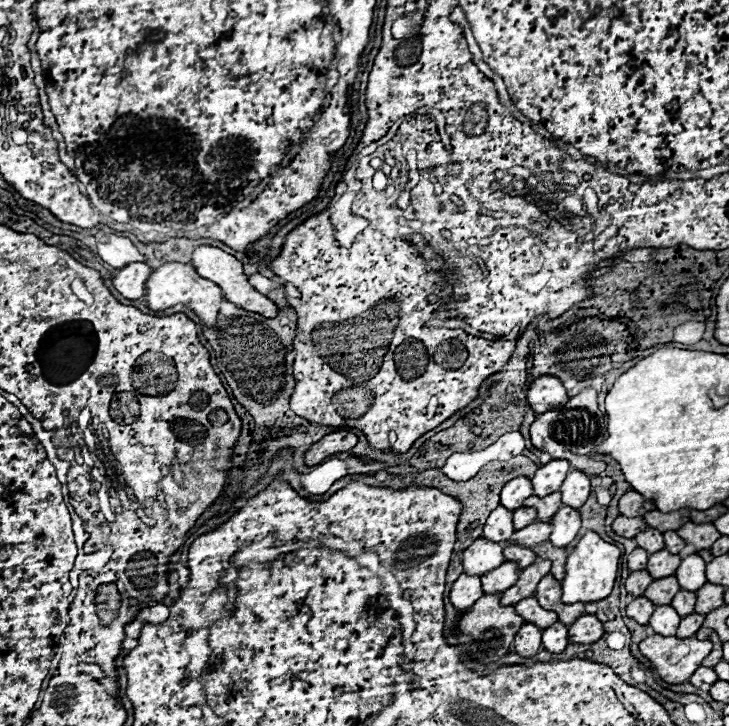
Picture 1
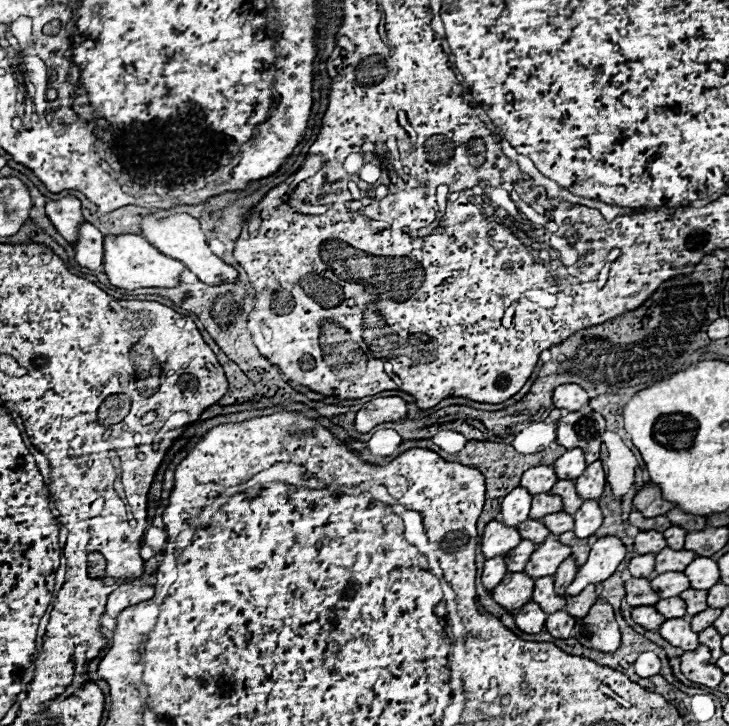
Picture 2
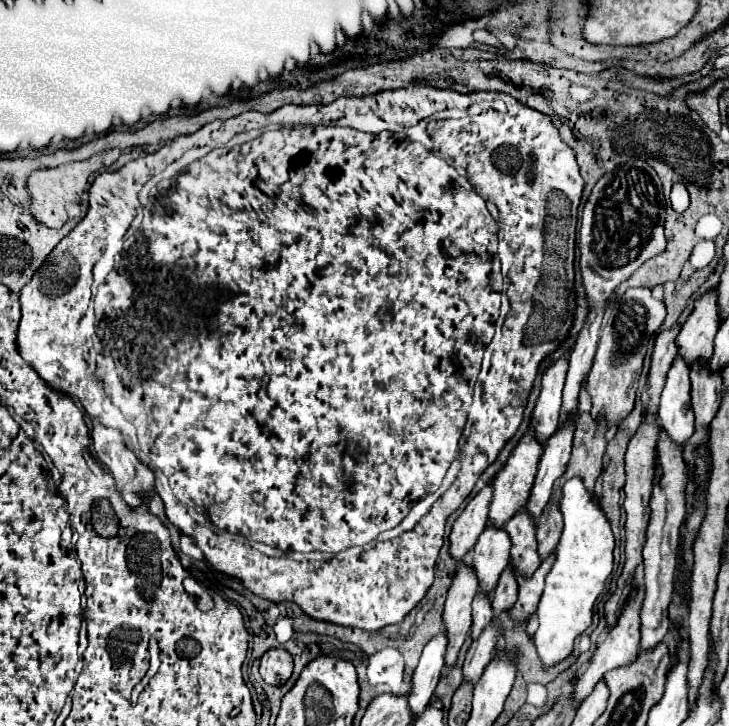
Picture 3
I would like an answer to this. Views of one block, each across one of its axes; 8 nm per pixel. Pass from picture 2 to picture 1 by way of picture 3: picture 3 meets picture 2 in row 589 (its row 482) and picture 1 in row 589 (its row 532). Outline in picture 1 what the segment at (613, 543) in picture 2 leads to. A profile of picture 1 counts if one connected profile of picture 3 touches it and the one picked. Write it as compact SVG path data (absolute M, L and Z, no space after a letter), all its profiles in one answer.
M586 532L578 544L574 546L572 554L566 560L566 576L562 580L562 602L576 604L576 602L600 602L606 598L616 582L618 564L620 564L620 548L614 544L604 542L596 532Z

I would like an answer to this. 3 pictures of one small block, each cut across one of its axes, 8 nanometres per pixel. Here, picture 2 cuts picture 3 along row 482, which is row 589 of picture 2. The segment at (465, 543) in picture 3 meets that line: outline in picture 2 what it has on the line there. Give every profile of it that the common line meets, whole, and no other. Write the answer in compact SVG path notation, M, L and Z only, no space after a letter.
M490 558L484 562L484 572L482 572L482 584L484 588L492 590L492 586L496 586L496 582L500 582L500 578L504 578L506 574L506 564L504 558Z

